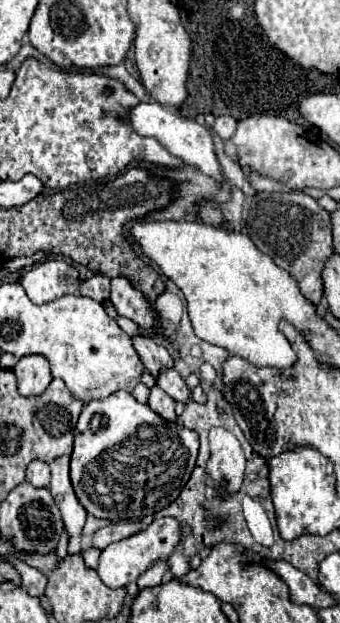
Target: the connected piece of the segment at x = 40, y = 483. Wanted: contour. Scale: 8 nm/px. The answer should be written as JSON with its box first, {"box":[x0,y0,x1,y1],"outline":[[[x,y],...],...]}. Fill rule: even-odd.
{"box":[26,460,50,488],"outline":[[[34,460],[26,470],[26,480],[36,488],[46,488],[50,484],[50,468],[42,460]]]}

